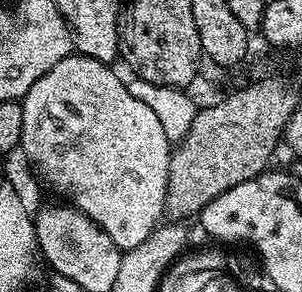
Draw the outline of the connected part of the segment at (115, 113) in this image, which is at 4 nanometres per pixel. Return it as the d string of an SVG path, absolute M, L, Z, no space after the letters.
M72 54L61 58L53 70L41 74L21 101L19 148L53 191L60 192L70 207L84 212L113 238L119 249L126 250L141 246L164 219L173 142L165 136L165 129L153 110L129 94L128 81L113 69L111 64Z

